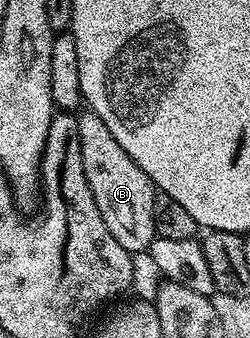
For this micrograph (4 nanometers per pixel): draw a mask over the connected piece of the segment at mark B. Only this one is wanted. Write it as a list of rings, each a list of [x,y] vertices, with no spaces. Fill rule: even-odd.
[[[86,108],[77,115],[78,131],[80,132],[80,160],[84,160],[84,176],[88,180],[88,188],[92,188],[92,200],[96,200],[96,208],[100,208],[100,216],[104,216],[104,224],[108,224],[108,232],[120,240],[120,244],[128,251],[149,251],[150,242],[155,238],[154,221],[152,220],[152,204],[156,187],[120,148],[116,136],[108,129],[108,124],[96,116],[96,112]]]

